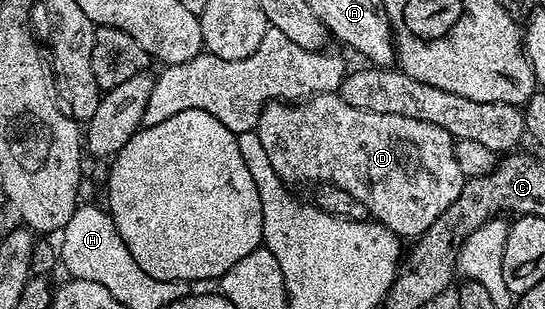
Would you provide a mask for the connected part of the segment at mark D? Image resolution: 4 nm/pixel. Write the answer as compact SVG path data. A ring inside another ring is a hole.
M324 92L322 96L315 96L300 102L270 102L266 104L255 131L259 142L263 142L263 150L267 150L267 158L271 162L275 174L279 174L279 178L286 185L305 184L308 180L313 180L312 182L341 187L342 190L351 194L351 197L367 206L370 217L376 223L391 229L398 238L406 238L405 236L419 238L423 235L431 226L431 222L435 222L435 218L439 218L443 214L443 210L447 210L447 206L451 206L451 202L455 202L455 198L459 198L467 179L463 170L459 170L459 162L453 149L455 137L447 130L443 130L443 126L435 126L431 122L423 122L415 118L403 118L399 114L379 114L371 110L359 110L359 106L347 106L347 102L343 102L341 95L331 92Z

